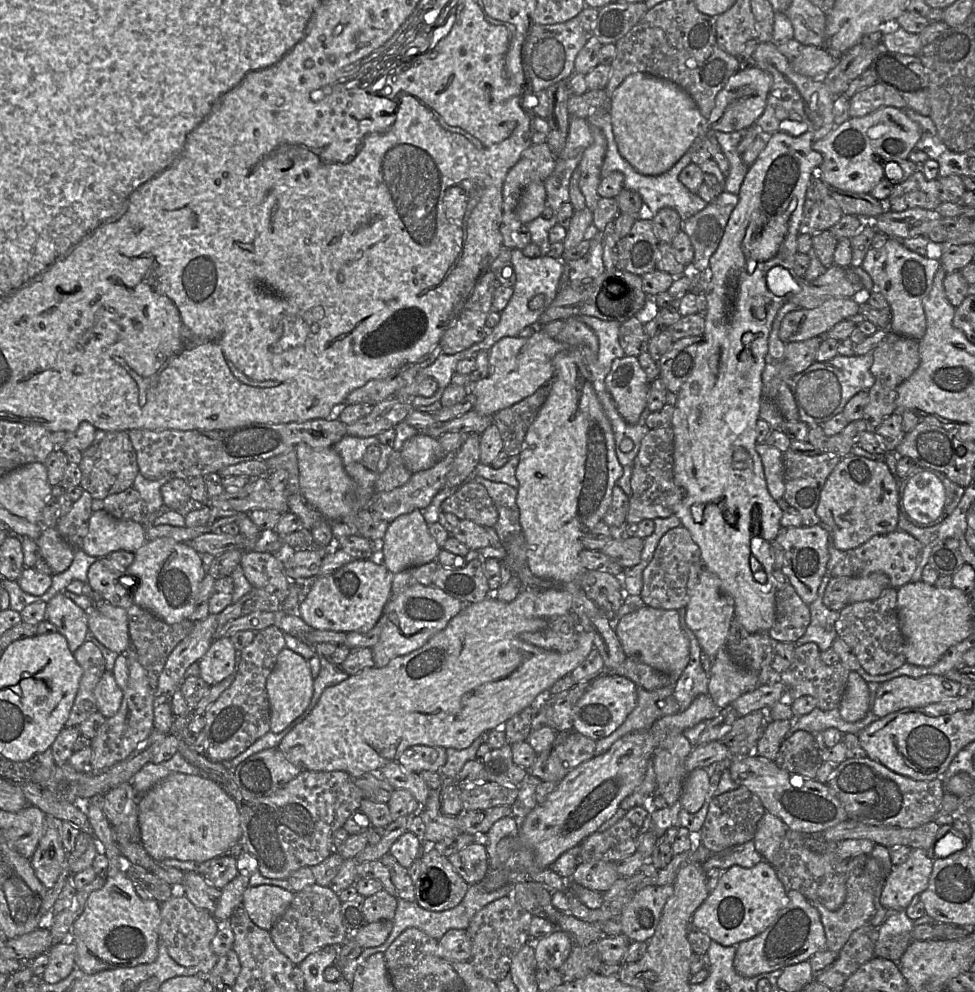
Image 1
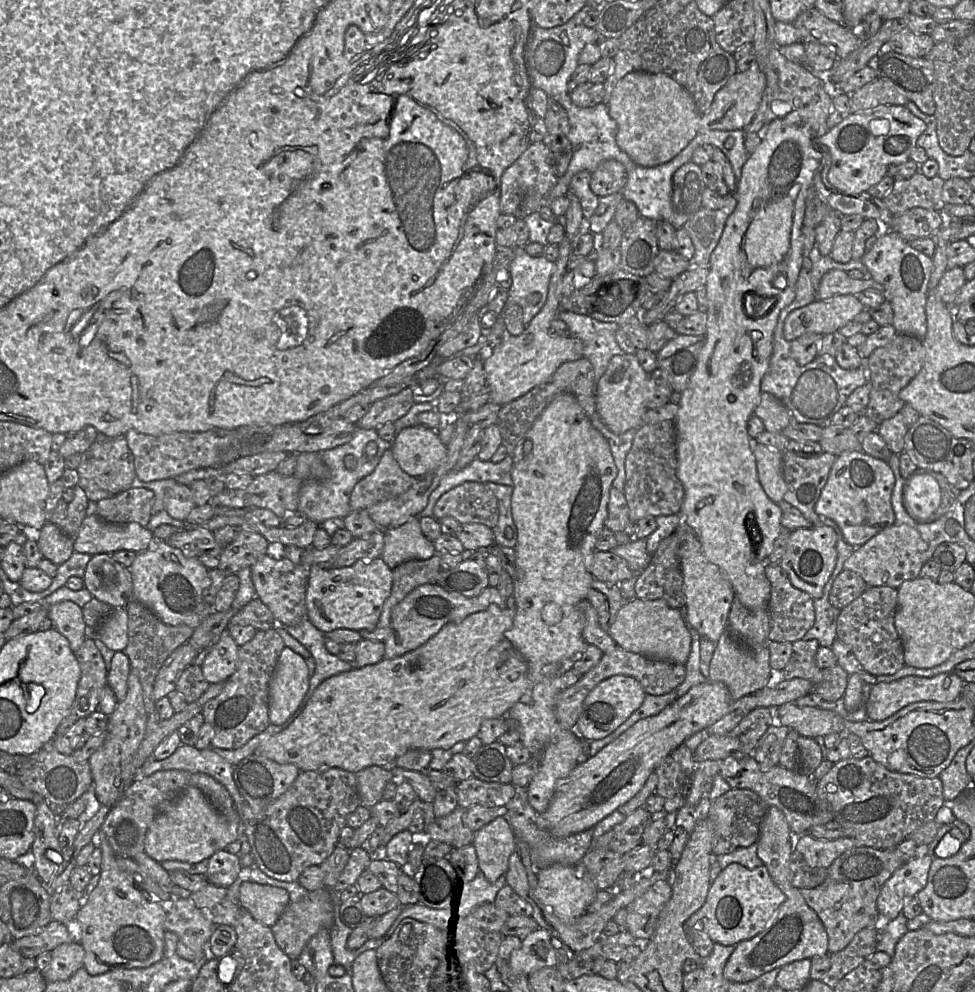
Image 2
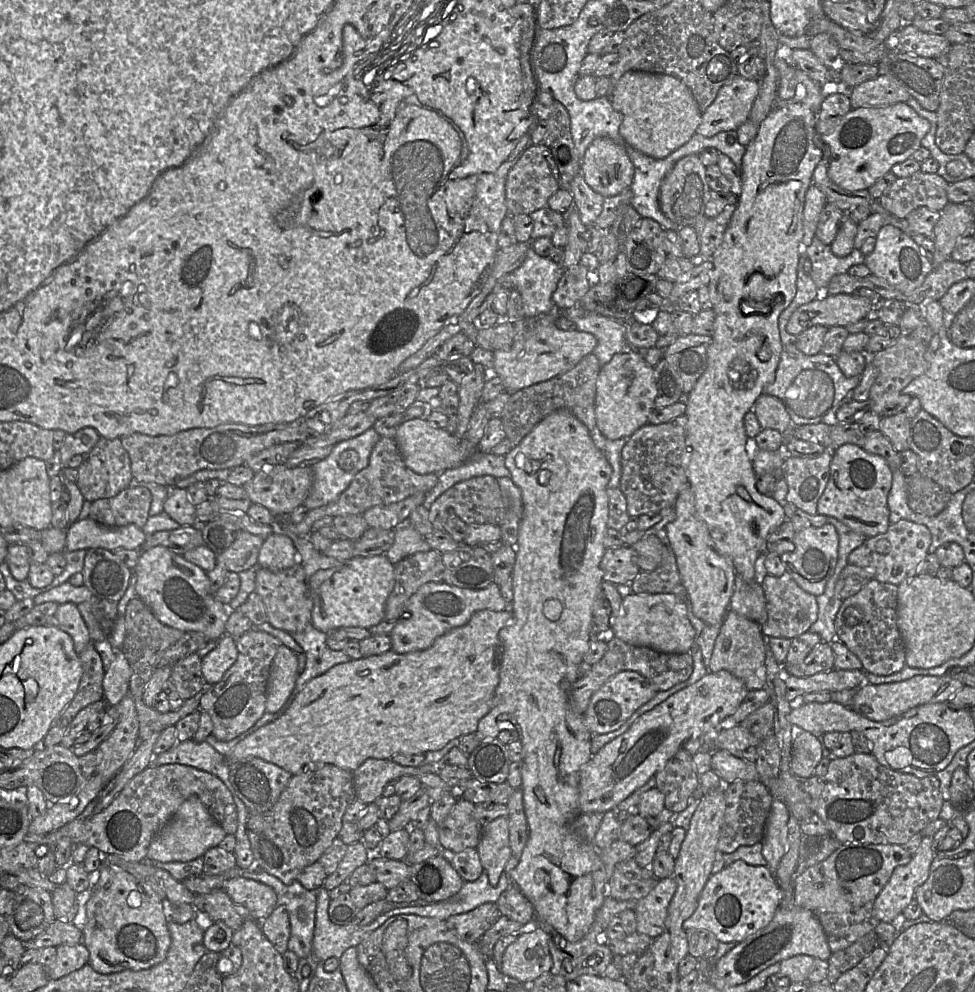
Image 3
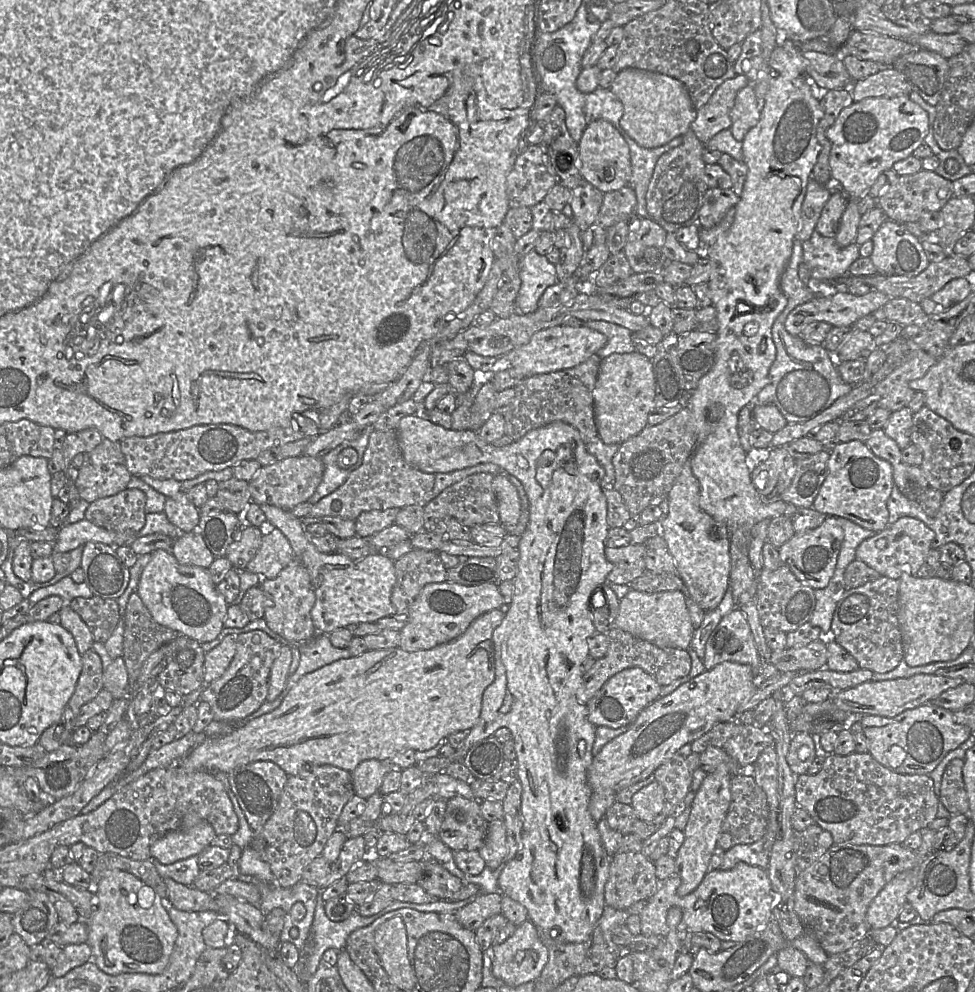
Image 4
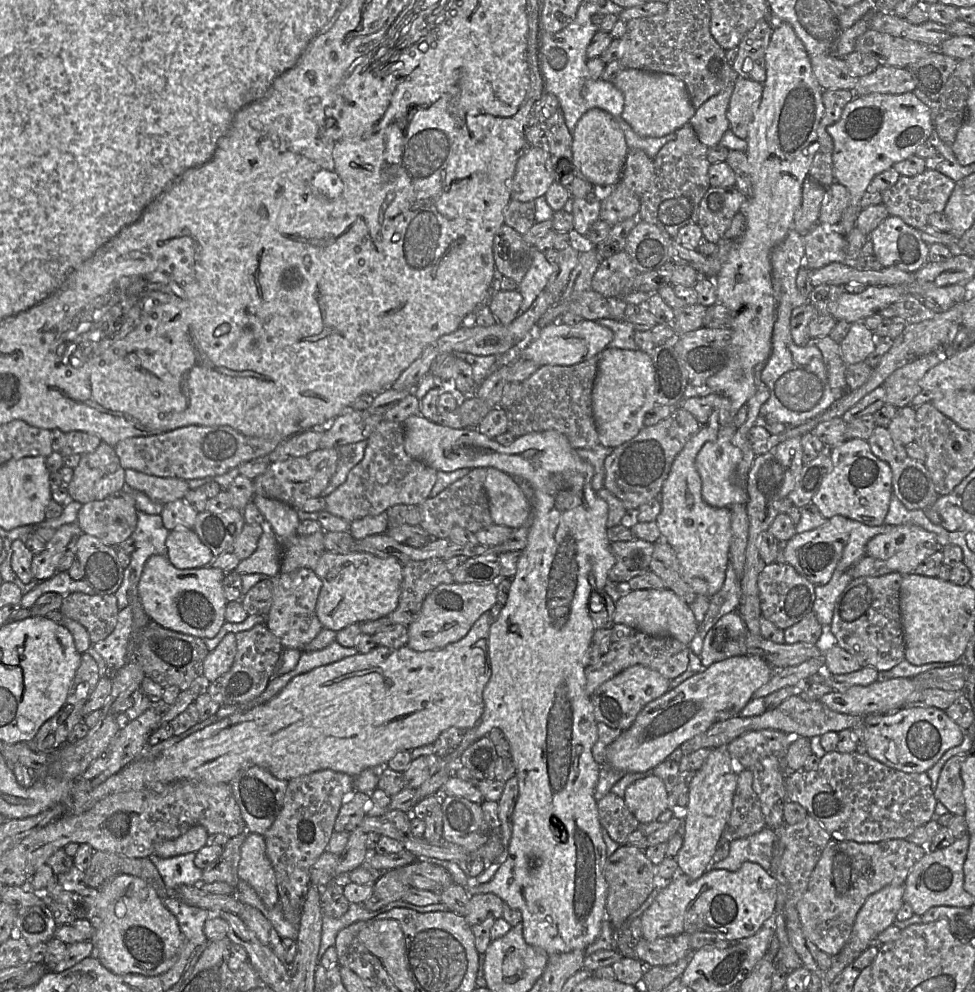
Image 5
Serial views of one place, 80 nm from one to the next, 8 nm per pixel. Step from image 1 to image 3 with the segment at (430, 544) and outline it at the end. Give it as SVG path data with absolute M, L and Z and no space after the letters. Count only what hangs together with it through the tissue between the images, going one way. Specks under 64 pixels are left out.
M406 522L395 529L394 541L385 555L394 565L407 556L430 549L432 548L426 542L425 537Z

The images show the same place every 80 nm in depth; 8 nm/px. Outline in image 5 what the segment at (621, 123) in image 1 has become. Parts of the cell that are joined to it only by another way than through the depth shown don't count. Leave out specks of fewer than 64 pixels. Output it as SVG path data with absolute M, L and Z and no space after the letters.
M625 68L612 83L624 96L622 118L641 137L659 138L675 133L695 114L685 83L672 74Z

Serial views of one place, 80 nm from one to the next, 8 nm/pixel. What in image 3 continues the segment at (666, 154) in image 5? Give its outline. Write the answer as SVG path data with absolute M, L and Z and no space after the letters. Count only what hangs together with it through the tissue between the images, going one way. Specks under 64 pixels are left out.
M688 155L678 160L662 180L659 206L662 213L678 227L693 226L704 216L709 193L706 166L702 164L698 155Z

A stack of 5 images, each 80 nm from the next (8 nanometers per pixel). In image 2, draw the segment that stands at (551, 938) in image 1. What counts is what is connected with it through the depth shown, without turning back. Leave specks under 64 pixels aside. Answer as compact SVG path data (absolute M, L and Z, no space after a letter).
M539 928L528 934L519 949L514 950L509 959L513 973L530 976L543 968L557 968L558 954L551 942L549 931Z

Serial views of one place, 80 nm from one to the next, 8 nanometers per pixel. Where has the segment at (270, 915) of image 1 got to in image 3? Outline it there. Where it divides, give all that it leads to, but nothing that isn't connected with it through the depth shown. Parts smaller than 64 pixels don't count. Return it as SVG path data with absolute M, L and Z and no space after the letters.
M239 876L227 880L222 889L234 903L243 905L249 911L250 918L258 923L266 919L276 908L275 891L257 881Z

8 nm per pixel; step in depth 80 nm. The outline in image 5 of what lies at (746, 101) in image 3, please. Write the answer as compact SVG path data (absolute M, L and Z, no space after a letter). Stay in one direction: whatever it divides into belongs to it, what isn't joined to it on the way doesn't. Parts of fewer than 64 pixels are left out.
M730 84L696 109L689 120L699 141L708 148L719 144L724 133L730 128L726 112L735 84Z

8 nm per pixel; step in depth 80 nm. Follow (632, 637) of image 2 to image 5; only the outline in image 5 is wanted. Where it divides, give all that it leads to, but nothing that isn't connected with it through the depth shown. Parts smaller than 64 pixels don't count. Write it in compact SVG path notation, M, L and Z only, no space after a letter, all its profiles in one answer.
M668 588L628 592L615 602L614 624L625 624L655 637L673 637L689 645L697 629L697 621L689 605Z

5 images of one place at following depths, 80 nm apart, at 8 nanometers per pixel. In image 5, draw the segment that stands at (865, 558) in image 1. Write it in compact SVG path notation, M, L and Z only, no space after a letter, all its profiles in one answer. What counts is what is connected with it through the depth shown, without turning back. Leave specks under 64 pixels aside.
M900 524L871 538L866 556L885 560L893 572L907 575L914 574L927 557L942 548L935 533L915 524Z

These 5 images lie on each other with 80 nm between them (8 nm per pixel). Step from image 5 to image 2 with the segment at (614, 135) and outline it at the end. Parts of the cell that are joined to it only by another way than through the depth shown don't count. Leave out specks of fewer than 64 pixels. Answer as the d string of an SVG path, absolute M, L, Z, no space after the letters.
M604 160L591 173L590 187L598 197L621 192L627 182L627 172L622 163Z

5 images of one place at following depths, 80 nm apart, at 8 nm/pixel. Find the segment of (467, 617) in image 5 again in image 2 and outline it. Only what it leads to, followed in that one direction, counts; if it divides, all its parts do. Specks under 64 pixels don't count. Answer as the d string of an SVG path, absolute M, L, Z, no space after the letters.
M423 584L404 597L391 613L390 632L384 643L384 658L392 659L417 649L438 633L447 623L459 623L470 614L484 611L490 605L515 609L513 596L504 598L496 587L488 586L475 597L466 597L455 592L448 592L439 585Z

